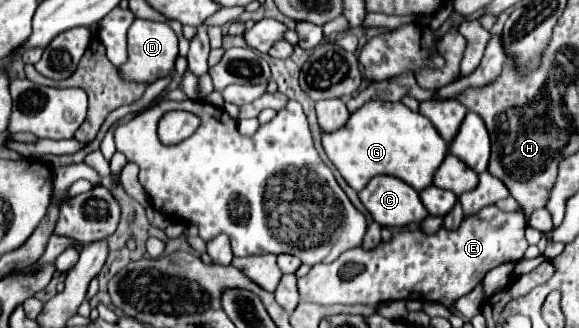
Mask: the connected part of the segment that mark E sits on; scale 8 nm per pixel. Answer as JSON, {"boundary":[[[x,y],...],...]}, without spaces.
{"boundary":[[[486,206],[472,216],[464,216],[460,228],[452,232],[448,232],[446,228],[440,228],[436,234],[424,234],[422,230],[396,232],[392,234],[390,242],[380,242],[372,250],[364,250],[362,246],[358,246],[340,254],[330,264],[312,266],[310,272],[298,280],[300,298],[304,302],[316,304],[380,304],[386,300],[422,300],[452,308],[458,298],[466,296],[480,284],[486,272],[490,272],[500,264],[516,262],[524,256],[528,248],[524,230],[526,222],[522,212],[506,214],[500,212],[496,206]]]}

